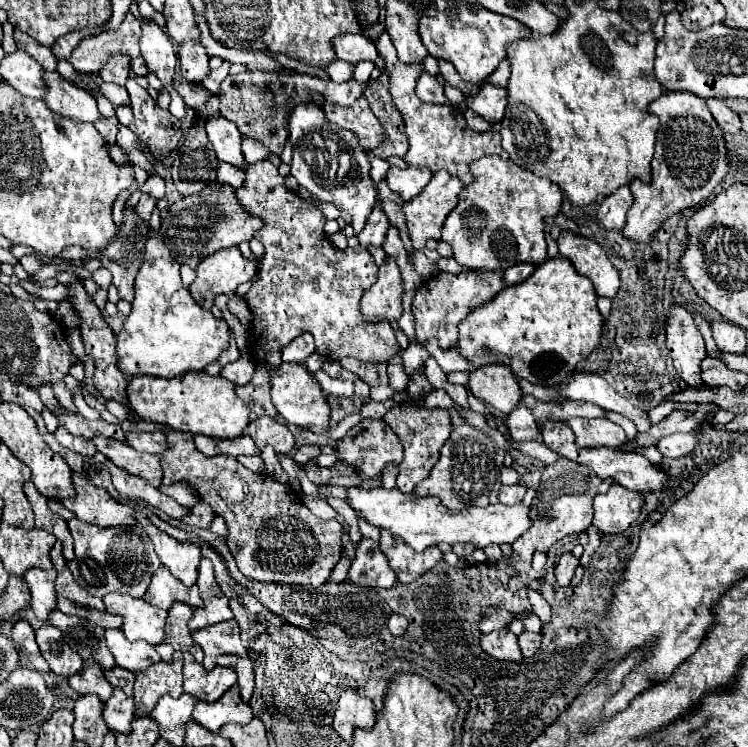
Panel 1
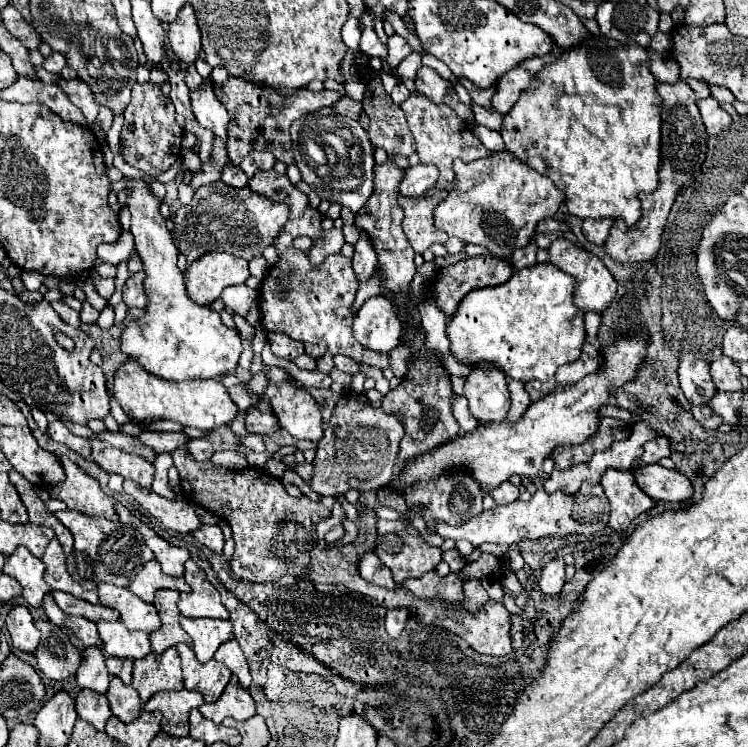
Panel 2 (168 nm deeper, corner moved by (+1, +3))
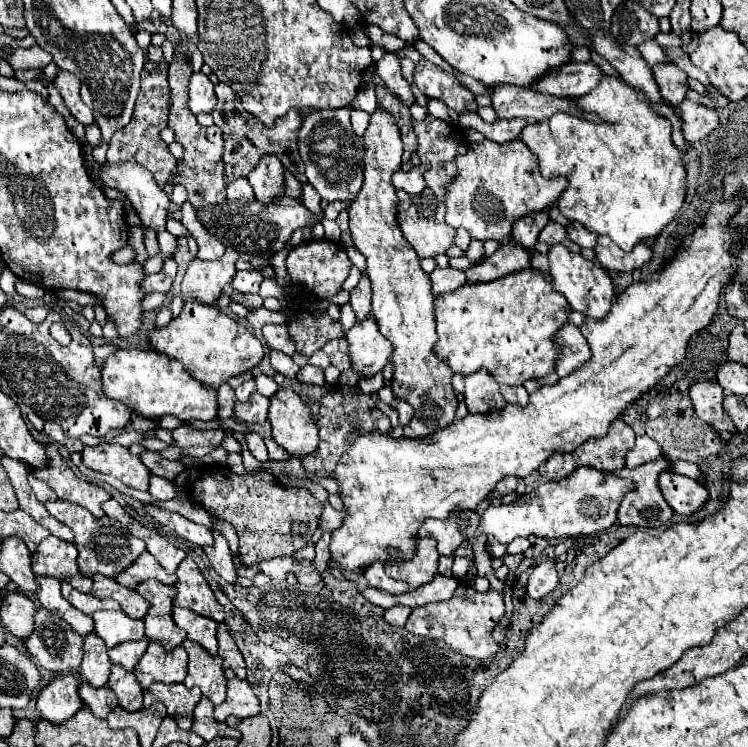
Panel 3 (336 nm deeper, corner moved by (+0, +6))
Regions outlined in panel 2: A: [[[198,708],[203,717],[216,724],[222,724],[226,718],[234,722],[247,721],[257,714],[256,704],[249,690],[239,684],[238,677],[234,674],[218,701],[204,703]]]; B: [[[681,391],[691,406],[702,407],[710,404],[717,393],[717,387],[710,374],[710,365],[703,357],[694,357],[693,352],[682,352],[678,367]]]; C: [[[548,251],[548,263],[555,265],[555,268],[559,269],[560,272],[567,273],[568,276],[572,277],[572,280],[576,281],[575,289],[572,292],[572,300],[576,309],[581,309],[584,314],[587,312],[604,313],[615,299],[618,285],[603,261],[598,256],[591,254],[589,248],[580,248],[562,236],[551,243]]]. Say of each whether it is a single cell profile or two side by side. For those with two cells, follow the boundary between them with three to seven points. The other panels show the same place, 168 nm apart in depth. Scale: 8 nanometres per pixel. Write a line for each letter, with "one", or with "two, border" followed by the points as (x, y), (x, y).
A: one
B: one
C: one

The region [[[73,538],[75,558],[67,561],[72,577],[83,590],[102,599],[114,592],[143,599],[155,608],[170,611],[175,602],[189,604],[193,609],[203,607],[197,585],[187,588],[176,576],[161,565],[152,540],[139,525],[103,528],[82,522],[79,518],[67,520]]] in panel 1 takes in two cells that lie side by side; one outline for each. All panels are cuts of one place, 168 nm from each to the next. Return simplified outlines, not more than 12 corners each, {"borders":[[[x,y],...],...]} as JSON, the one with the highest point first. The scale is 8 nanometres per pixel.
{"borders":[[[67,520],[83,590],[143,599],[160,568],[139,525]],[[164,565],[143,600],[170,611],[175,602],[203,607],[197,585],[187,588]]]}

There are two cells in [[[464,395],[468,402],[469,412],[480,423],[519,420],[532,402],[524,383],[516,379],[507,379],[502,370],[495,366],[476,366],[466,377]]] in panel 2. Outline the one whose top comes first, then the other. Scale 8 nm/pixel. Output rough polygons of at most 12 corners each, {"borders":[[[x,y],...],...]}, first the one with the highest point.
{"borders":[[[495,366],[466,377],[469,412],[480,423],[506,420],[508,380]],[[508,380],[506,420],[519,420],[532,402],[524,383]]]}

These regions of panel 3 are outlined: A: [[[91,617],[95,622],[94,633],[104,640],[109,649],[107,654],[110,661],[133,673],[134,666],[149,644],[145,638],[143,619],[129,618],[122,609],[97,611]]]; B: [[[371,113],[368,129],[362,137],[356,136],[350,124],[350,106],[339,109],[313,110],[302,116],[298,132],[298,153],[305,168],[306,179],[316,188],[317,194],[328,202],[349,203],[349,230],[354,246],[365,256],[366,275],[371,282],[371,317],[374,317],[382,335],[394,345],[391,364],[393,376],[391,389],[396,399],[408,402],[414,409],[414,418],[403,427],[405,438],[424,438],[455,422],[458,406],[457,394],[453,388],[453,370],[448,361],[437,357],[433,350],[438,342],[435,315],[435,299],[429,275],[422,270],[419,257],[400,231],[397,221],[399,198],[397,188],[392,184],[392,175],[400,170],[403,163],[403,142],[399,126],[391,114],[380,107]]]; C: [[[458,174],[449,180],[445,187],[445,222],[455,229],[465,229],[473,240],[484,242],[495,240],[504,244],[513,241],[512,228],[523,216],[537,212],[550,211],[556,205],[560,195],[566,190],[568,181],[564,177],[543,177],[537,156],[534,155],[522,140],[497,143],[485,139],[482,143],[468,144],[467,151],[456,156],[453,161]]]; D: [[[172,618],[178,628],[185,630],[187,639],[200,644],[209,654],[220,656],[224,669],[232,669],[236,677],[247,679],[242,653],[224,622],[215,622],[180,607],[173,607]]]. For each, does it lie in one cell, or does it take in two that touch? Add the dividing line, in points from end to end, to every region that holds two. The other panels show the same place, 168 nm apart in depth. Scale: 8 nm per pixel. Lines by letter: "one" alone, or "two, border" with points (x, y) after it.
A: two, border (144, 638), (123, 641), (108, 648)
B: two, border (361, 137), (364, 147), (362, 161), (364, 178), (350, 203)
C: one
D: two, border (218, 623), (216, 629), (217, 654)

